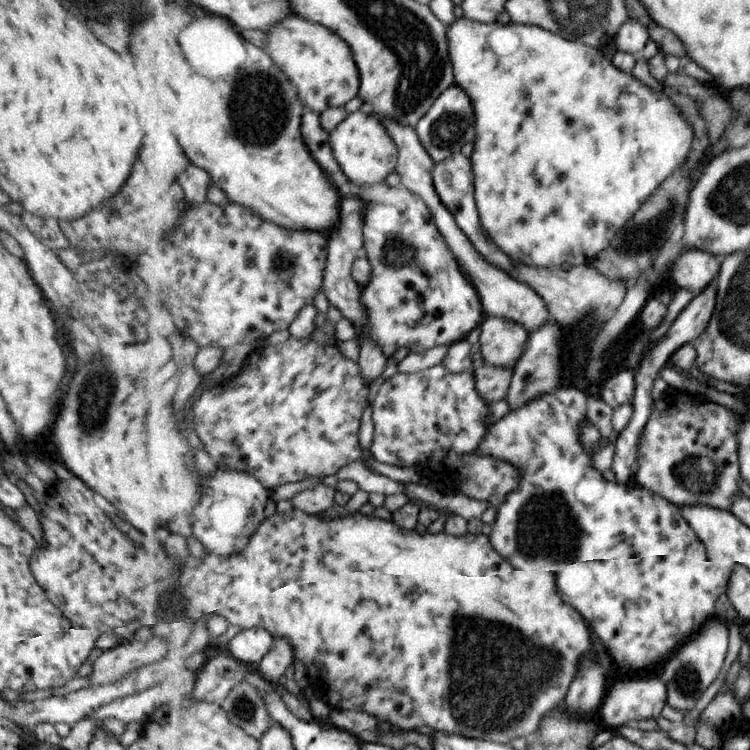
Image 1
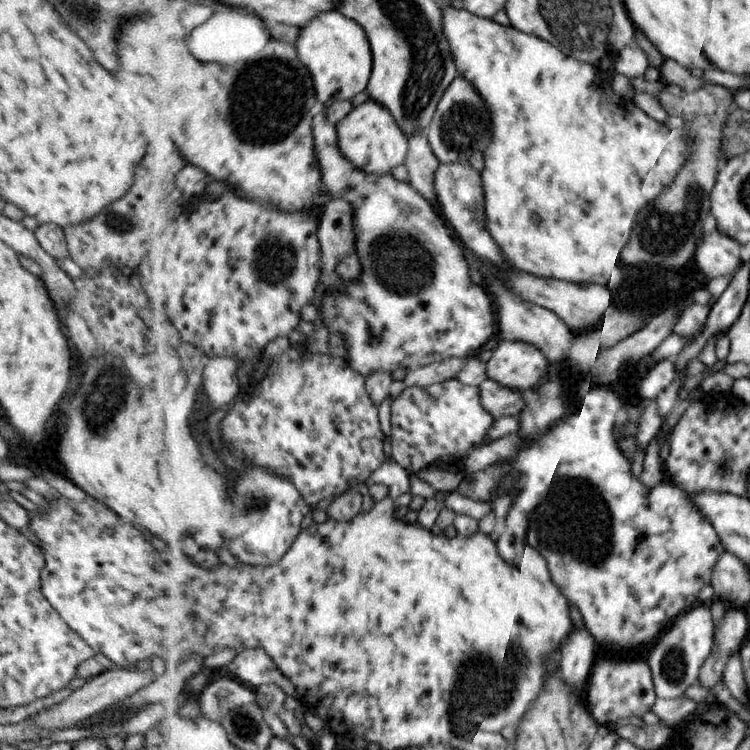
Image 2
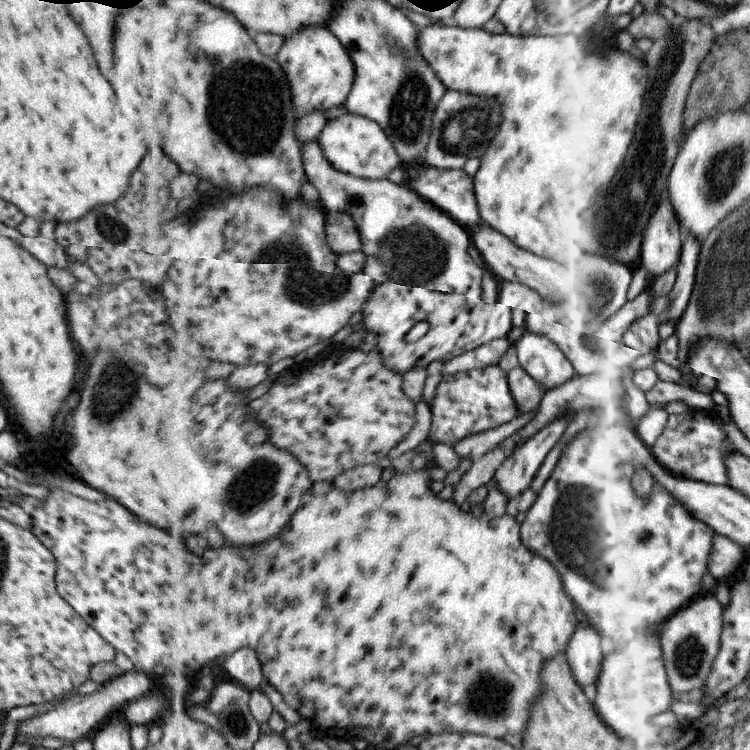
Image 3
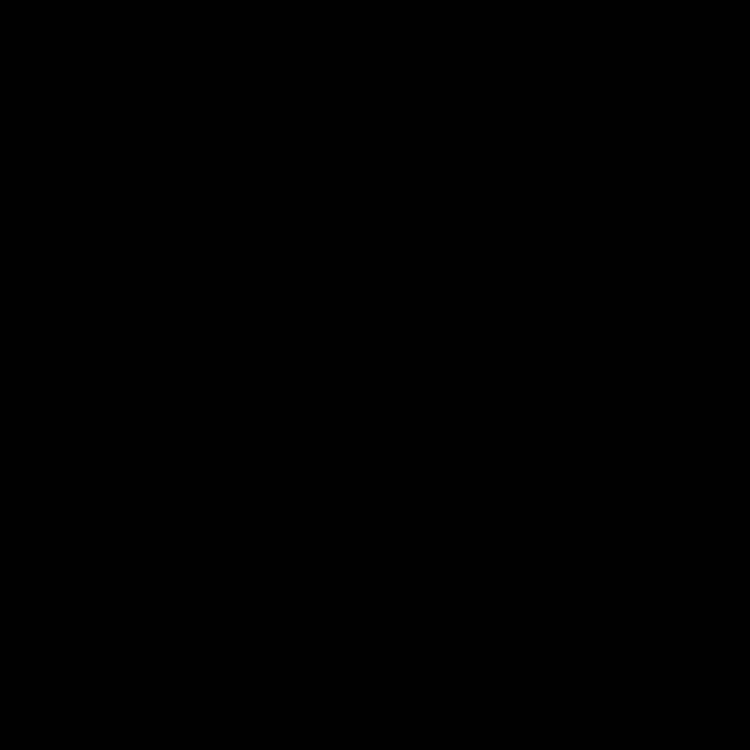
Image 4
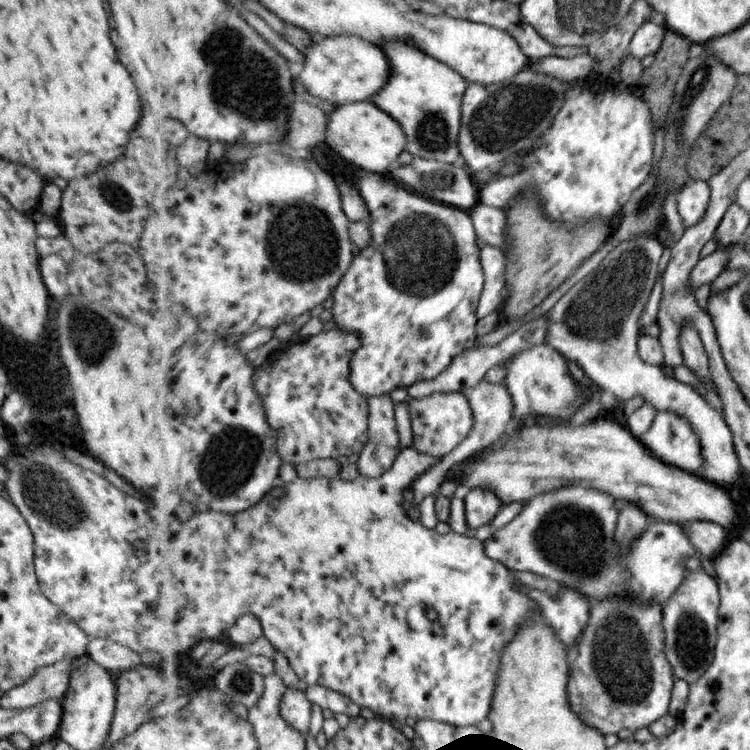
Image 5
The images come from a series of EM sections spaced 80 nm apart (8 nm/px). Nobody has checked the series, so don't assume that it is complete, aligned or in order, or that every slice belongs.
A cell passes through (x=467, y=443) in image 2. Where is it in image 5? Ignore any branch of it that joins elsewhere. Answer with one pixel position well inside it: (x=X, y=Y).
(x=439, y=425)

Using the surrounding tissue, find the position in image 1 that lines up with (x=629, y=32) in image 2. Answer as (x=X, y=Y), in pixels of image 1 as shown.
(x=630, y=11)

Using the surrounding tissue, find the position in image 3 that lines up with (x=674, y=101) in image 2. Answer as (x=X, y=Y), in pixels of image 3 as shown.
(x=662, y=24)

